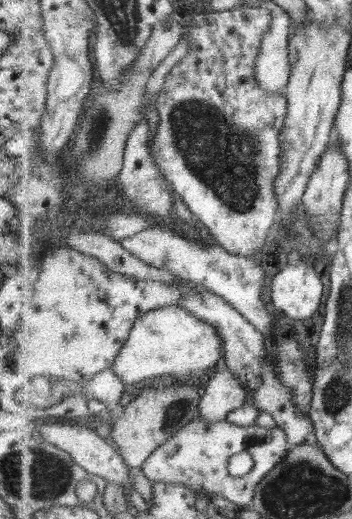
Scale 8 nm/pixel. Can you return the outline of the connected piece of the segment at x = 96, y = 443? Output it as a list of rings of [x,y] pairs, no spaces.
[[[67,421],[54,422],[46,435],[46,441],[72,454],[72,458],[90,474],[101,476],[107,479],[107,481],[113,481],[116,484],[121,484],[127,490],[133,485],[131,475],[129,475],[129,469],[131,469],[131,467],[127,465],[121,452],[115,451],[115,449],[107,443],[105,438],[103,439],[103,437],[93,431],[93,429],[83,427],[83,423],[79,421],[75,421],[75,423],[67,423]]]

